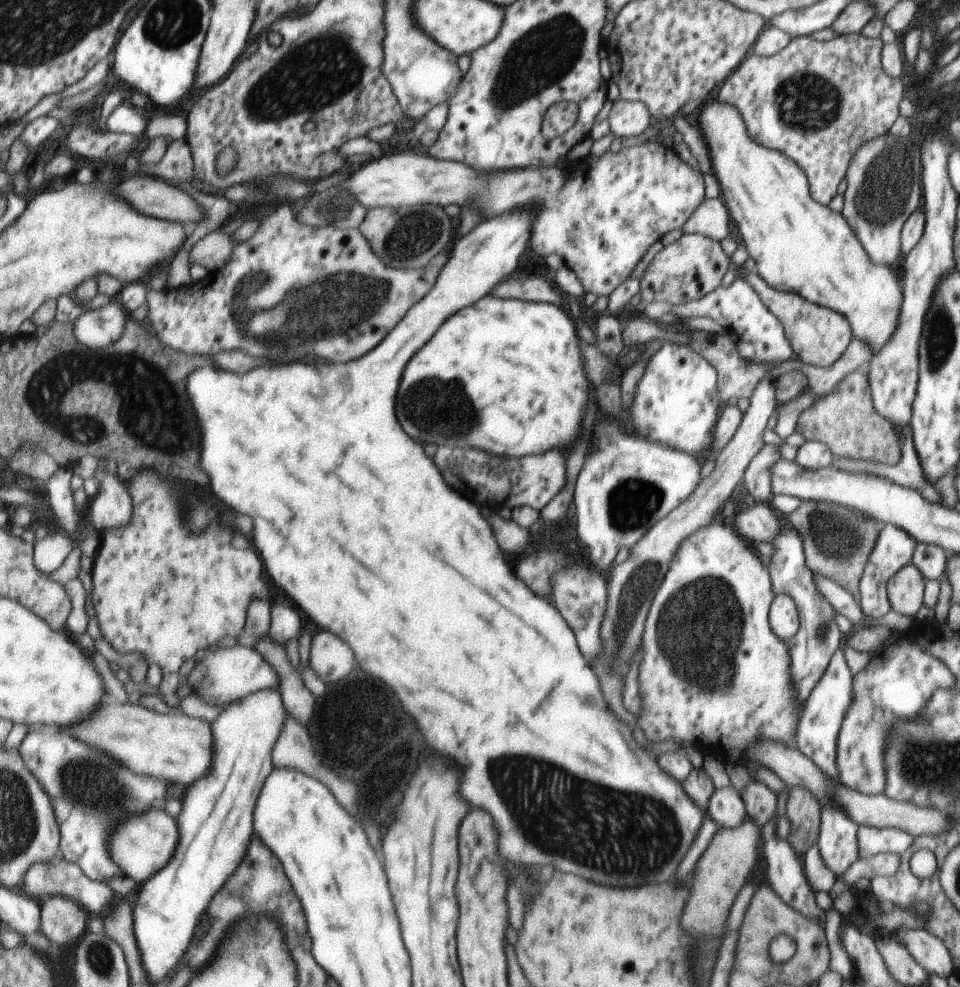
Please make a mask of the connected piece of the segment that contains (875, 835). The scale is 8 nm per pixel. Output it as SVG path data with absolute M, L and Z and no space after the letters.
M859 826L858 844L860 858L876 856L880 852L902 854L914 842L914 837L904 830L896 828L881 829L878 827Z

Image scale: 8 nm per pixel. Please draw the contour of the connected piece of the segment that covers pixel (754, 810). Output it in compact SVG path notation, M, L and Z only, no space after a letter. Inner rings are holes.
M750 781L744 786L742 800L747 816L750 816L758 824L761 831L776 816L777 794L774 794L770 788L760 781Z

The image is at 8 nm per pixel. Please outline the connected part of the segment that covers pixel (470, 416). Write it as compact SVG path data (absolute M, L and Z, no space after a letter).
M486 296L484 300L478 300L476 304L470 304L468 308L462 308L454 316L450 316L450 324L444 322L436 336L412 356L408 366L404 368L404 380L400 380L398 394L396 394L396 418L403 429L411 434L416 440L425 443L436 444L437 446L449 446L458 448L478 448L494 456L512 456L512 458L524 458L525 456L536 456L538 452L546 452L558 444L568 446L570 440L576 438L578 428L582 424L584 406L590 398L588 380L582 370L582 358L578 350L576 330L572 320L554 304L538 304L538 302L522 302L522 300L502 300L494 296Z

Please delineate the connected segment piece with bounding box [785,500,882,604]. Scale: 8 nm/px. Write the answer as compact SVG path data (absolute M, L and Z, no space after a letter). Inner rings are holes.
M812 500L801 501L798 508L785 516L785 520L800 534L804 552L807 553L808 566L849 590L860 604L860 576L870 559L872 548L875 548L882 524L859 509Z

